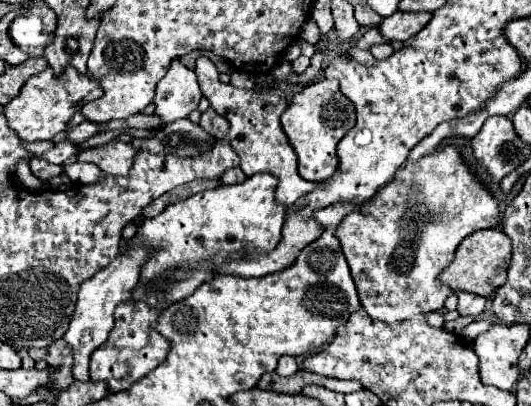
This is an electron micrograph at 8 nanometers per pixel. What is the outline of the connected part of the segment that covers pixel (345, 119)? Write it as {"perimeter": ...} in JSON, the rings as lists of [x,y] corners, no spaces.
{"perimeter":[[[322,79],[320,83],[312,83],[294,95],[290,107],[280,117],[282,129],[298,155],[298,173],[306,181],[322,183],[328,179],[338,167],[336,143],[350,131],[356,121],[356,111],[344,95],[340,95],[340,87],[336,87],[336,79]]]}

